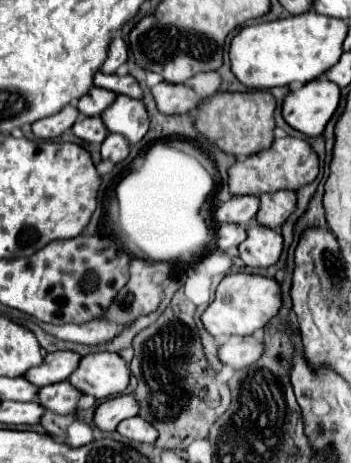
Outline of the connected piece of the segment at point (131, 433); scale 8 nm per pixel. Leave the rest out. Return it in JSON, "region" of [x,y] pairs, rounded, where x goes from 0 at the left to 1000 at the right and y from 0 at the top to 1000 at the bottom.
{"region":[[[399,898],[348,907],[330,920],[330,933],[348,937],[353,946],[376,950],[376,955],[416,955],[416,959],[439,959],[444,946],[450,946],[439,920],[422,920],[422,911],[410,911]]]}

